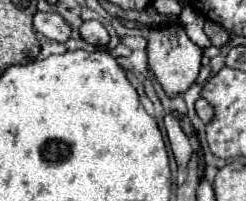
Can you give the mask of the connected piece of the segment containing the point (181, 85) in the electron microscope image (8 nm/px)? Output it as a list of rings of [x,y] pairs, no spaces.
[[[173,24],[173,26],[165,26],[165,28],[153,28],[149,32],[147,56],[149,56],[149,68],[155,74],[161,88],[167,92],[167,96],[177,96],[177,94],[183,94],[197,80],[203,52],[195,42],[191,42],[191,38],[185,34],[183,26]]]

